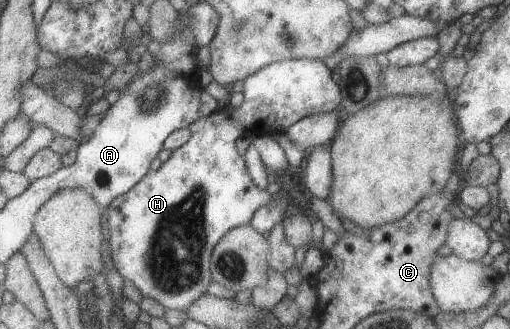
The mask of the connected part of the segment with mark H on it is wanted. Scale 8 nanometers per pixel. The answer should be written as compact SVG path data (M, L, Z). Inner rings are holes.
M297 58L294 60L283 60L280 62L270 63L257 71L254 71L249 77L246 77L243 81L242 88L243 101L240 108L231 108L228 113L225 109L217 109L207 116L201 116L197 121L193 121L189 127L191 137L189 141L171 151L169 158L163 162L160 167L155 171L148 171L131 189L127 189L125 193L117 195L115 199L111 200L111 203L106 207L107 213L107 229L109 230L109 249L110 256L113 260L113 265L119 275L119 280L131 281L137 289L139 289L142 297L149 297L162 305L163 308L177 309L185 312L187 305L191 301L195 301L197 297L201 297L203 293L206 293L207 287L212 283L211 271L210 271L210 255L211 251L221 239L222 235L225 235L227 231L233 229L235 226L245 225L251 219L251 216L259 207L271 207L271 196L266 191L261 191L259 187L255 187L253 180L249 177L247 169L245 167L245 161L242 155L239 155L235 150L235 140L237 138L250 138L263 135L272 135L274 133L285 132L285 129L293 123L297 123L299 119L311 116L317 113L327 113L339 109L340 105L340 89L338 84L331 79L331 71L327 69L324 60L313 58Z

